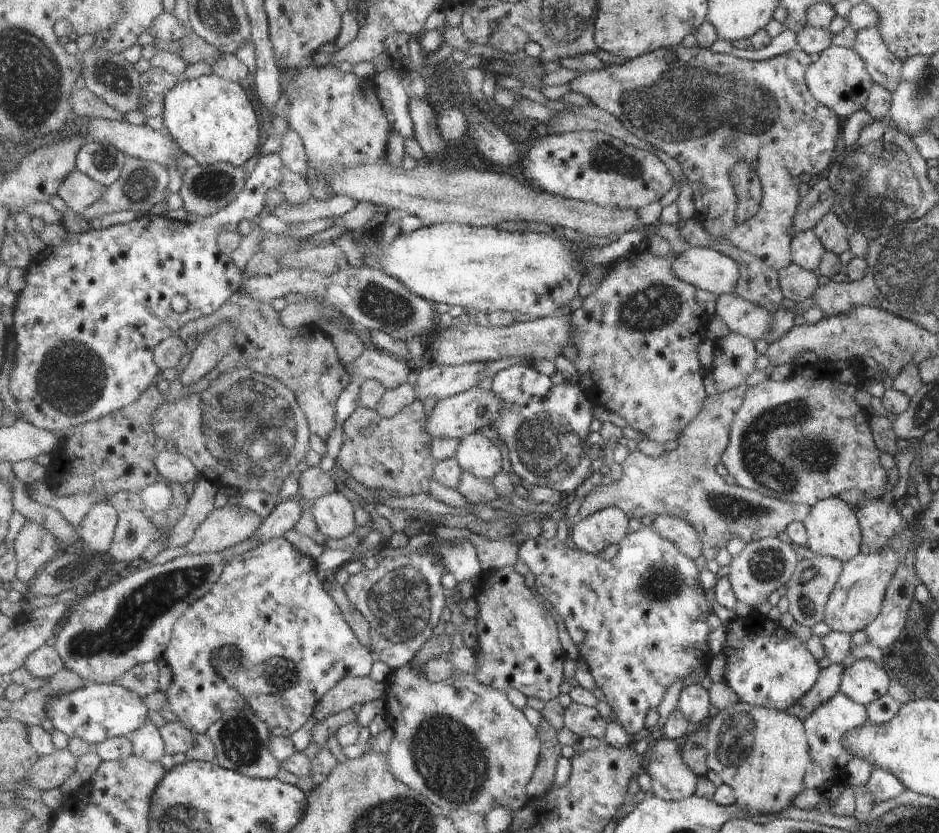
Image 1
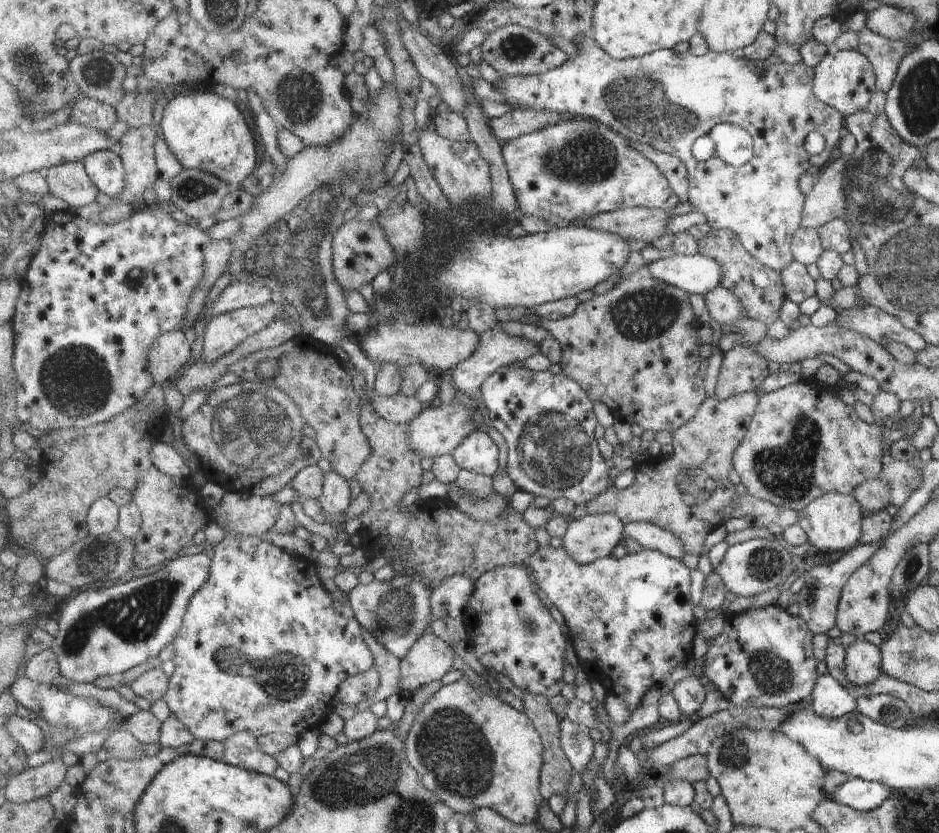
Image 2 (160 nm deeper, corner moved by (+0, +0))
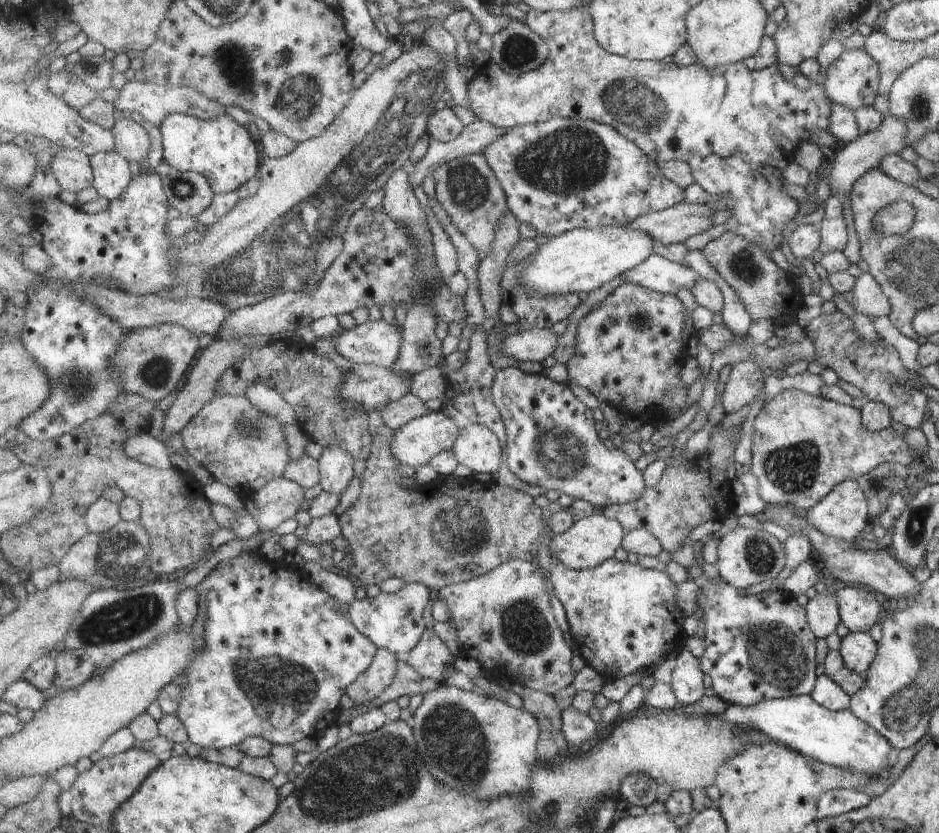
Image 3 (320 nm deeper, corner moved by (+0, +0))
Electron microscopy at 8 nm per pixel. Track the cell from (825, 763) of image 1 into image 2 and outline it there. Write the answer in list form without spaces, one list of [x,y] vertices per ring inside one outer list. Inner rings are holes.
[[[828,674],[816,678],[809,698],[813,712],[828,719],[836,719],[856,710],[854,698]]]

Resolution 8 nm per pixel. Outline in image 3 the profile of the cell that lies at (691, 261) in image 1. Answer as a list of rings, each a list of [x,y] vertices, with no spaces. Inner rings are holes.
[[[654,254],[644,263],[622,274],[623,283],[633,283],[658,293],[675,293],[681,288],[691,288],[701,276],[691,266],[682,266],[667,259],[664,254]]]

